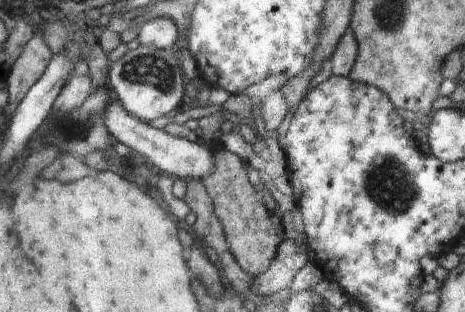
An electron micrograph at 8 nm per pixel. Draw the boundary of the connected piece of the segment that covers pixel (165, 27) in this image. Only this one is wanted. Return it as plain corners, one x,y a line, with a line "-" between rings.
158,18
144,24
141,28
139,41
144,46
154,46
165,50
175,49
178,37
181,37
177,23
170,18

